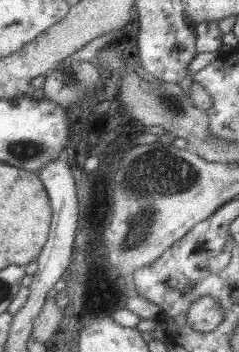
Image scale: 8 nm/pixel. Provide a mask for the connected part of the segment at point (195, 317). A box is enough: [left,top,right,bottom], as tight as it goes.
[185,295,223,333]

